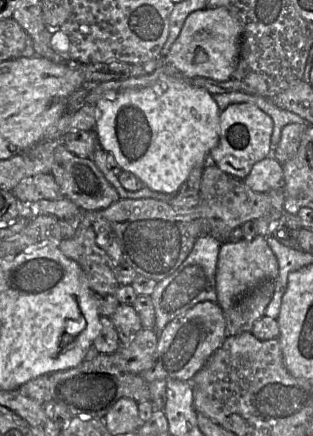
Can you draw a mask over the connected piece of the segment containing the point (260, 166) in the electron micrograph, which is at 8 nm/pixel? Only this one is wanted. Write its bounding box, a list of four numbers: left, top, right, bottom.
[243,156,284,193]

